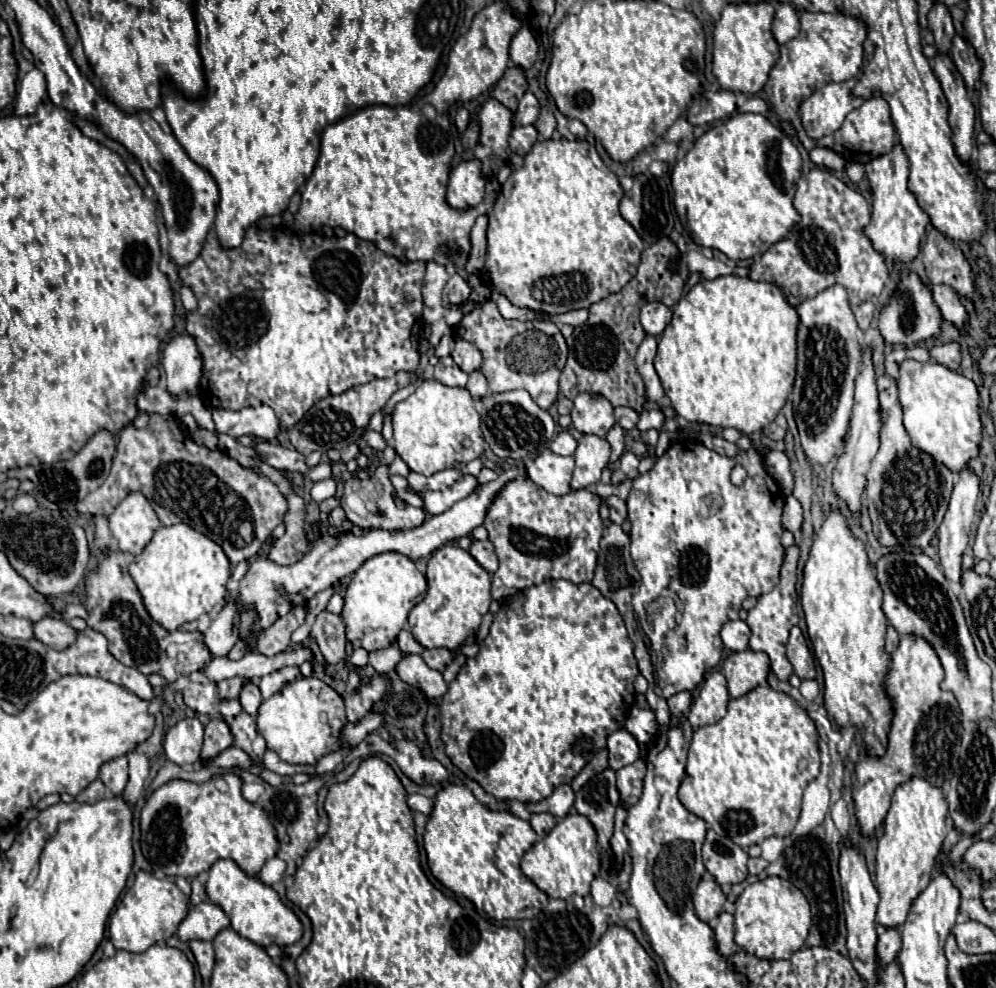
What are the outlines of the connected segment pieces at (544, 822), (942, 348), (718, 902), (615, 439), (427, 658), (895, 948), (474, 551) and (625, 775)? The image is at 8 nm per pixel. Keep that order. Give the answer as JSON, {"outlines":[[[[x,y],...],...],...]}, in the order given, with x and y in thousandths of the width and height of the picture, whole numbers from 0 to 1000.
{"outlines":[[[[540,823],[540,825],[532,827],[532,835],[540,847],[548,847],[552,843],[552,839],[558,835],[558,827],[552,823]]],[[[954,345],[954,347],[946,347],[946,349],[938,349],[934,353],[934,359],[946,369],[950,369],[954,373],[962,373],[964,363],[966,363],[966,351],[964,351],[964,347]]],[[[709,882],[699,898],[699,904],[695,906],[695,914],[697,914],[697,922],[705,932],[715,932],[723,926],[727,914],[729,914],[729,906],[723,902],[723,896],[717,892],[717,888]]],[[[616,430],[614,434],[612,434],[612,438],[608,440],[608,446],[612,448],[612,452],[614,452],[614,461],[612,461],[612,475],[614,475],[614,471],[622,465],[622,461],[627,459],[627,436],[624,436],[624,432],[622,430]]],[[[426,657],[424,667],[430,675],[444,679],[454,669],[454,661],[450,657]]],[[[884,940],[882,946],[882,969],[884,969],[884,977],[892,977],[904,963],[906,952],[900,940]]],[[[476,548],[472,554],[472,562],[490,578],[496,580],[500,576],[500,566],[496,562],[496,552],[492,548]]],[[[643,764],[637,772],[618,780],[618,797],[620,797],[620,803],[622,803],[622,813],[627,817],[633,817],[643,809],[647,782],[649,782],[647,764]]]]}

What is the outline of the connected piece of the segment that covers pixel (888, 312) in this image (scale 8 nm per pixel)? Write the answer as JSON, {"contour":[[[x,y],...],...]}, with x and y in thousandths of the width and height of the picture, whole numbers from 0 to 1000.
{"contour":[[[912,276],[900,297],[894,303],[894,309],[886,313],[884,317],[884,337],[890,343],[890,347],[894,349],[920,349],[926,343],[932,343],[936,339],[940,339],[944,335],[944,315],[940,311],[940,307],[936,305],[936,297],[934,290],[930,290],[922,278]]]}

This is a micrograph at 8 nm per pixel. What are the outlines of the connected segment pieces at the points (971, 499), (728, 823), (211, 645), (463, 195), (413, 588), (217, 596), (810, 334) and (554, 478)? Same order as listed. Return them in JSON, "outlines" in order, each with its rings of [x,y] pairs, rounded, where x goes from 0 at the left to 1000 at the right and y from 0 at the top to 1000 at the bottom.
{"outlines":[[[[968,473],[964,479],[962,479],[962,489],[958,491],[958,497],[956,497],[956,505],[954,505],[954,511],[952,511],[952,517],[948,521],[948,527],[942,535],[942,546],[944,546],[944,552],[942,552],[942,558],[944,558],[944,570],[948,574],[948,582],[956,588],[964,588],[964,580],[966,580],[966,560],[972,552],[972,539],[974,539],[974,531],[978,527],[978,511],[980,511],[980,505],[982,505],[982,497],[984,497],[984,485],[982,481],[974,475],[974,473]]],[[[757,695],[741,707],[733,707],[731,722],[717,734],[707,734],[697,740],[689,784],[683,793],[681,807],[685,815],[709,831],[721,845],[731,845],[745,859],[765,853],[769,847],[789,847],[797,841],[803,825],[805,803],[809,795],[821,784],[823,760],[821,740],[811,722],[789,701],[775,695]]],[[[227,606],[223,616],[215,622],[211,635],[203,641],[205,653],[213,663],[229,663],[229,659],[239,649],[239,612],[235,606]]],[[[464,163],[452,175],[448,203],[454,212],[474,212],[486,201],[486,179],[482,173],[482,163]]],[[[382,560],[367,570],[353,582],[347,598],[345,598],[345,614],[343,614],[343,629],[347,633],[347,647],[353,651],[355,657],[367,657],[369,661],[388,657],[396,653],[400,641],[406,637],[410,620],[416,612],[420,612],[428,602],[428,584],[418,576],[416,568],[402,560]]],[[[179,529],[157,535],[153,548],[135,564],[129,578],[143,602],[149,622],[167,639],[177,639],[181,633],[205,620],[215,620],[217,614],[225,610],[231,568],[221,552],[195,537],[191,531]]],[[[835,288],[823,295],[819,301],[803,307],[799,315],[803,319],[803,327],[801,327],[801,371],[799,371],[799,386],[797,386],[797,396],[795,396],[797,424],[801,430],[803,448],[805,448],[809,465],[815,471],[829,471],[847,452],[847,440],[851,436],[851,428],[855,422],[857,388],[859,388],[863,361],[865,361],[861,345],[859,345],[861,329],[851,307],[851,297],[845,288]]],[[[548,454],[530,471],[530,483],[554,501],[574,499],[572,483],[576,475],[574,463],[564,463]]]]}

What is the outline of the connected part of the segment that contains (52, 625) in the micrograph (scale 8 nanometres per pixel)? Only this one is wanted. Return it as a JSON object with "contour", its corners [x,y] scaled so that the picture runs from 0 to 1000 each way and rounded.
{"contour":[[[42,624],[34,631],[34,645],[46,651],[48,655],[60,659],[76,647],[76,639],[58,624]]]}

